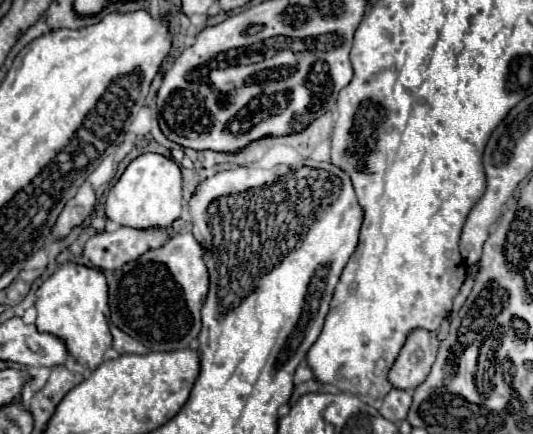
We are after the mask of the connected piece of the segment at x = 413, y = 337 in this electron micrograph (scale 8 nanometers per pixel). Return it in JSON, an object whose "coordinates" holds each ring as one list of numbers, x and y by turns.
{"coordinates":[[416,328,406,336,406,342,388,372,392,388,414,390,430,372,438,350,438,332]]}

